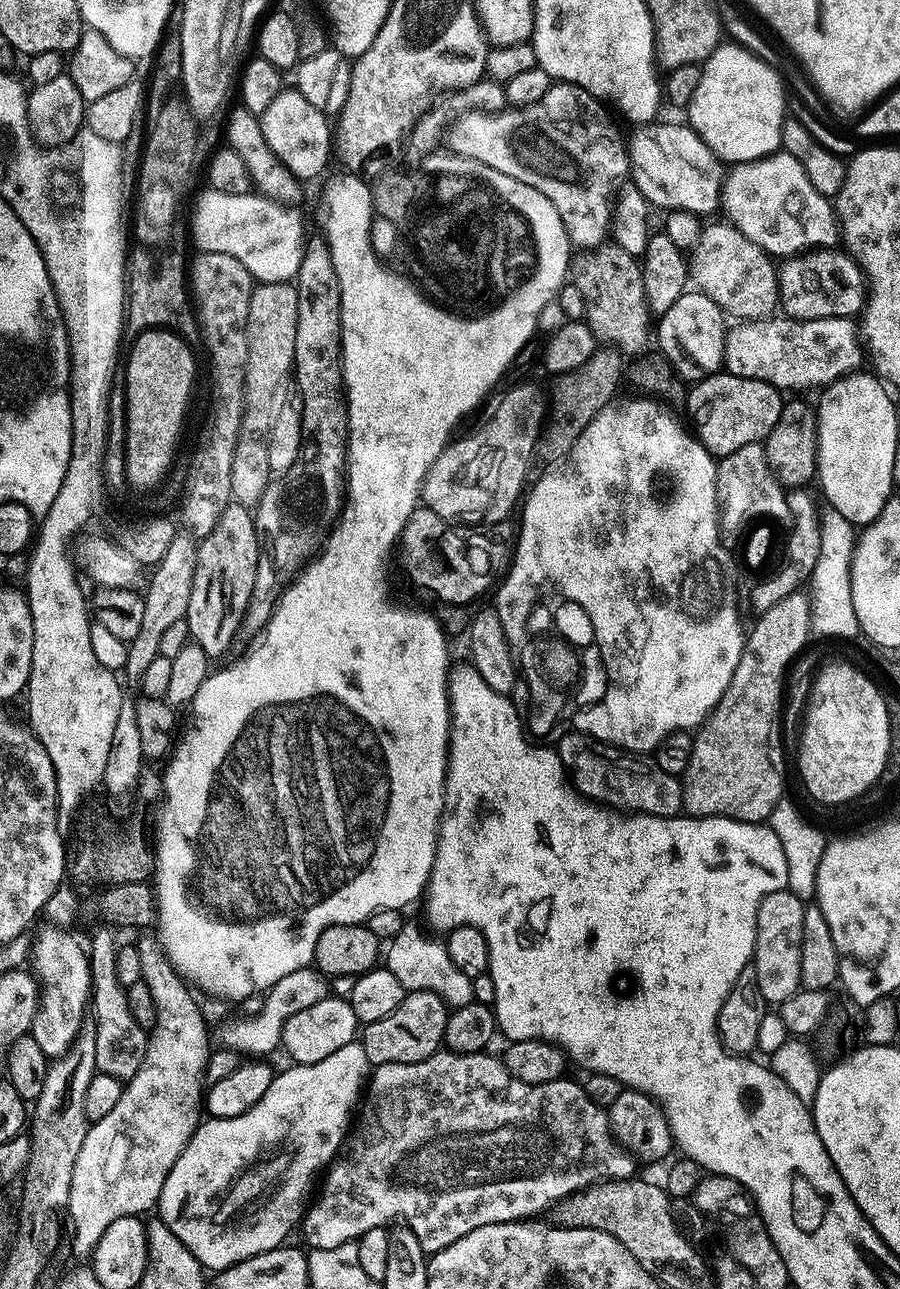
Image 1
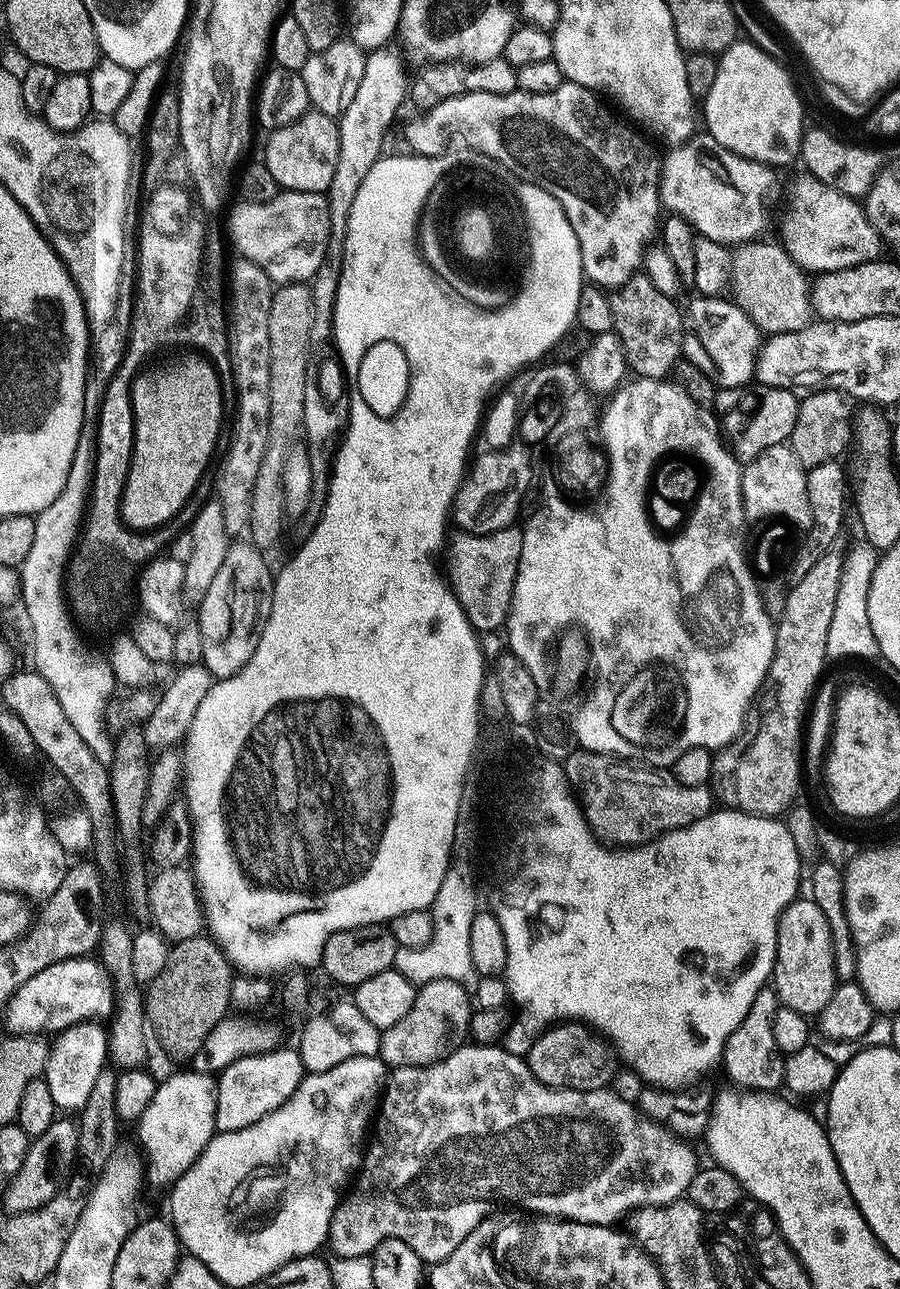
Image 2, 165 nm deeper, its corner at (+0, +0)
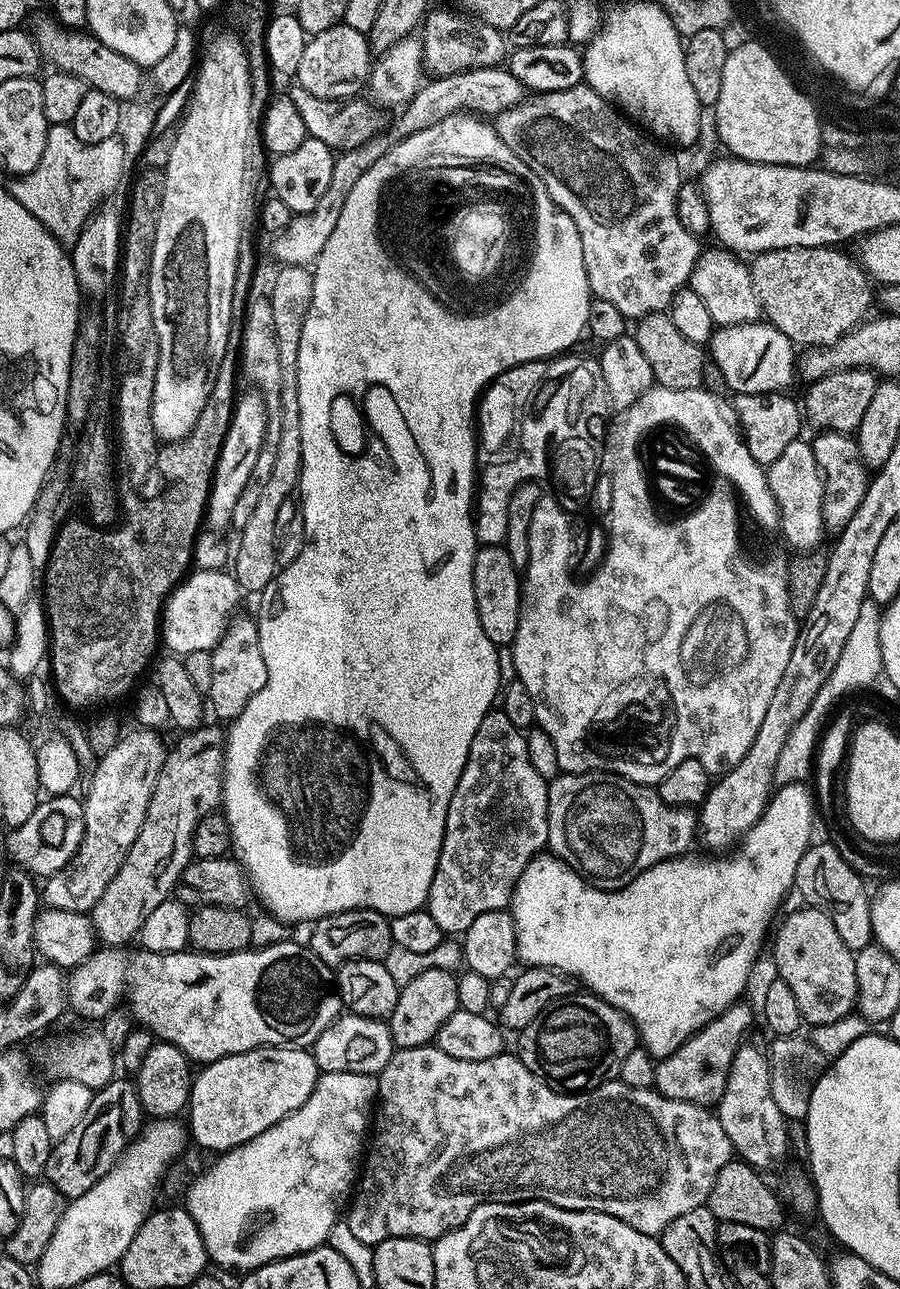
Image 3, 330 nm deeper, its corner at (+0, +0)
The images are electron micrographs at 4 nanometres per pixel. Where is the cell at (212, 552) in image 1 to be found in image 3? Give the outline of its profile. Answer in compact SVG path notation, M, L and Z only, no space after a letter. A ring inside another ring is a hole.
M251 615L240 616L236 621L233 619L225 627L211 654L214 662L214 682L210 682L207 695L212 699L213 710L226 722L235 717L244 703L262 688L268 677L255 619Z

